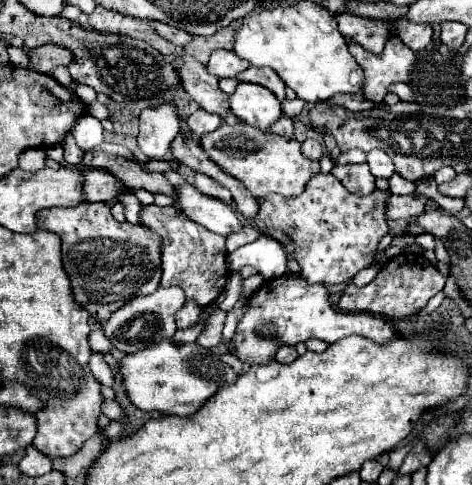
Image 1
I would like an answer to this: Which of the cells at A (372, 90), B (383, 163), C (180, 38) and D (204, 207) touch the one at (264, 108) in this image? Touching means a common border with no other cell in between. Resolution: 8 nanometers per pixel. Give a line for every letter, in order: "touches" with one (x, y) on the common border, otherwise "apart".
A: apart
B: apart
C: apart
D: apart

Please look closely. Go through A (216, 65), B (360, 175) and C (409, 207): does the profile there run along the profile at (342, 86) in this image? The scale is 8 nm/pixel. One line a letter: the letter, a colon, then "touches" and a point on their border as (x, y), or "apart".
A: touches (240, 57)
B: apart
C: apart

